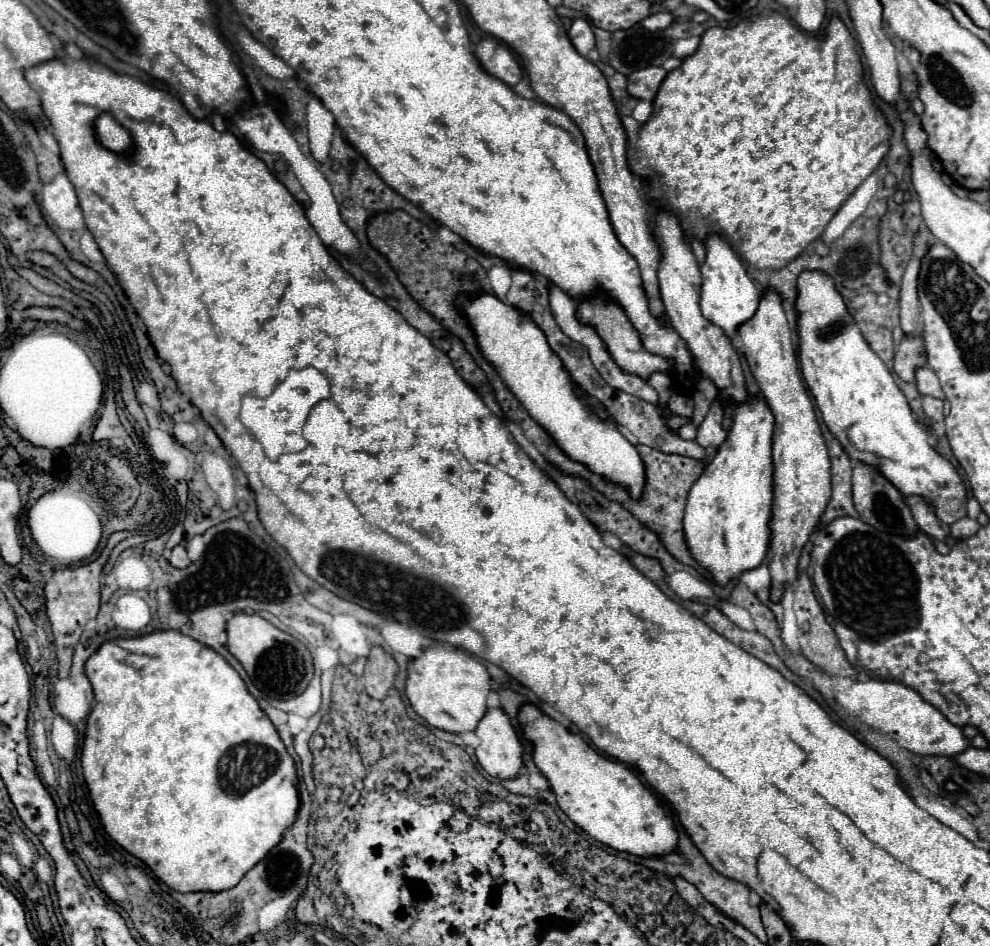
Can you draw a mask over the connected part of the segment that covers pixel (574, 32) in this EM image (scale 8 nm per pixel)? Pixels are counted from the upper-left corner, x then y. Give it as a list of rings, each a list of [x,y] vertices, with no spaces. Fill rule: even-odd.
[[[576,19],[568,31],[568,37],[572,41],[572,45],[576,47],[576,51],[586,57],[588,51],[594,47],[594,33],[592,33],[592,27],[588,21],[584,19]]]

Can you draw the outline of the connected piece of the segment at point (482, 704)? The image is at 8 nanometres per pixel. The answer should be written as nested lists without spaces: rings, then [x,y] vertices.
[[[440,645],[424,651],[422,657],[412,659],[408,665],[408,681],[406,695],[414,707],[414,711],[426,719],[432,727],[448,731],[448,733],[468,733],[476,731],[482,721],[488,705],[486,697],[492,691],[490,675],[486,667],[464,653],[462,649],[444,649]]]

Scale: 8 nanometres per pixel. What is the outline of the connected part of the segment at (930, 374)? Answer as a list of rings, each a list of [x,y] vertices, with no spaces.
[[[918,367],[916,369],[916,385],[920,395],[930,395],[930,397],[938,397],[944,399],[942,387],[938,383],[938,377],[934,375],[934,371],[930,367]]]

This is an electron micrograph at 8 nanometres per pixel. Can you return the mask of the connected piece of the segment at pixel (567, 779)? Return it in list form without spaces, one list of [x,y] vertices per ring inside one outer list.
[[[524,705],[518,713],[518,719],[524,727],[526,739],[534,743],[534,763],[542,771],[542,775],[550,781],[550,789],[554,791],[560,809],[590,837],[596,841],[624,853],[632,853],[636,857],[664,857],[678,849],[678,831],[674,819],[666,815],[664,807],[656,799],[656,795],[624,765],[596,753],[580,735],[570,733],[566,727],[544,715],[534,705]]]

